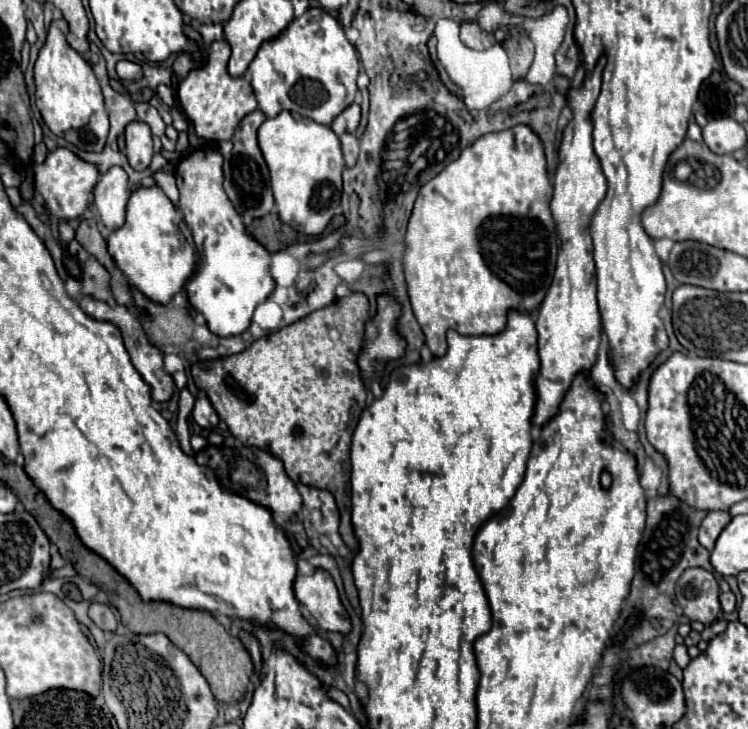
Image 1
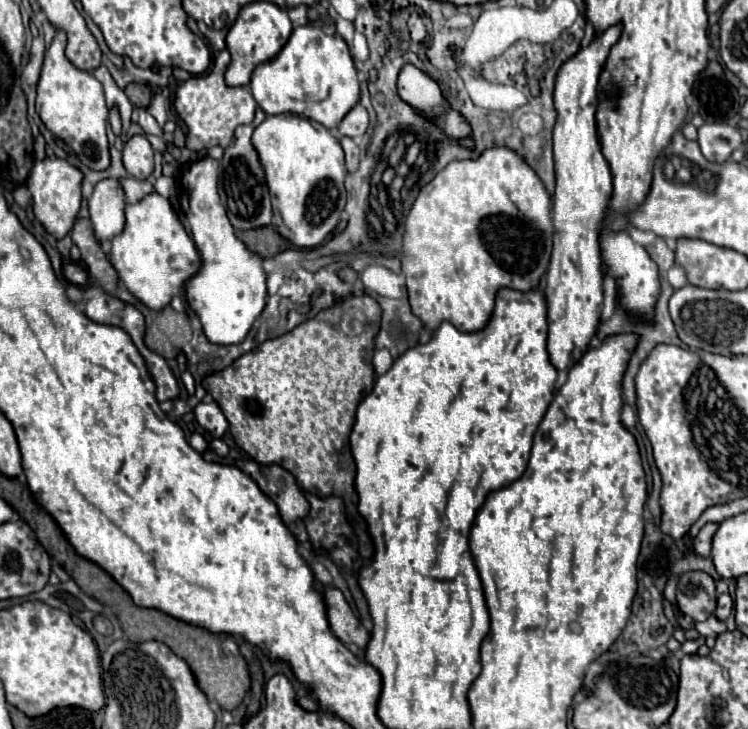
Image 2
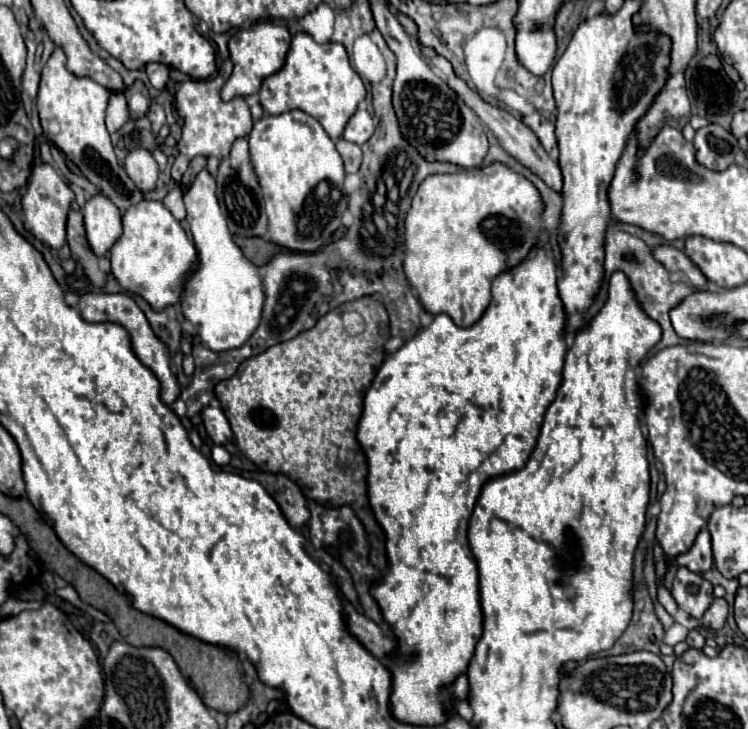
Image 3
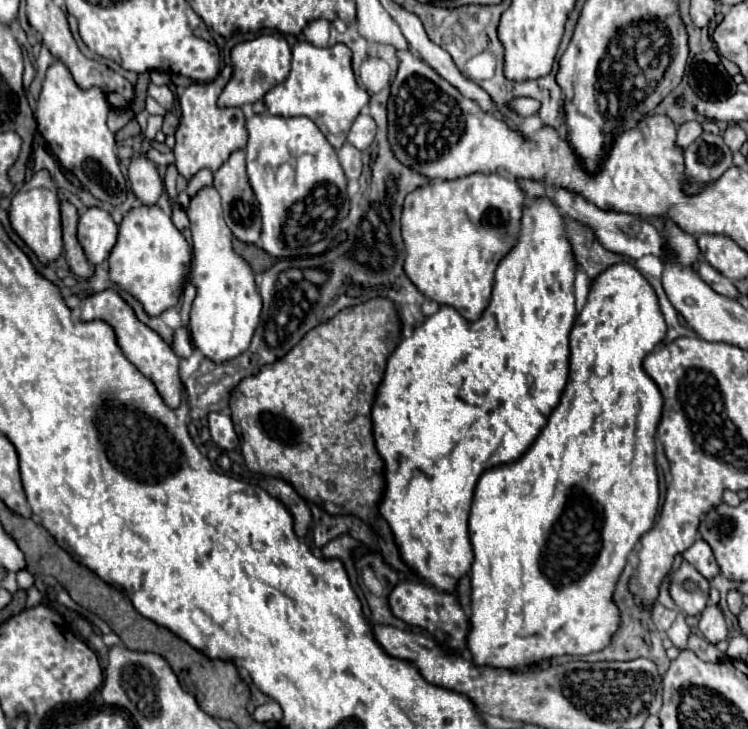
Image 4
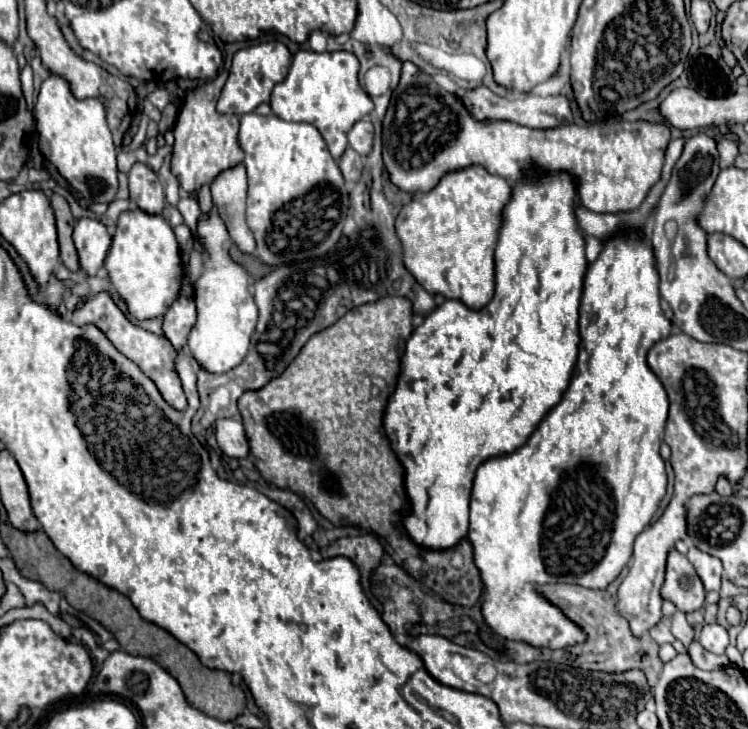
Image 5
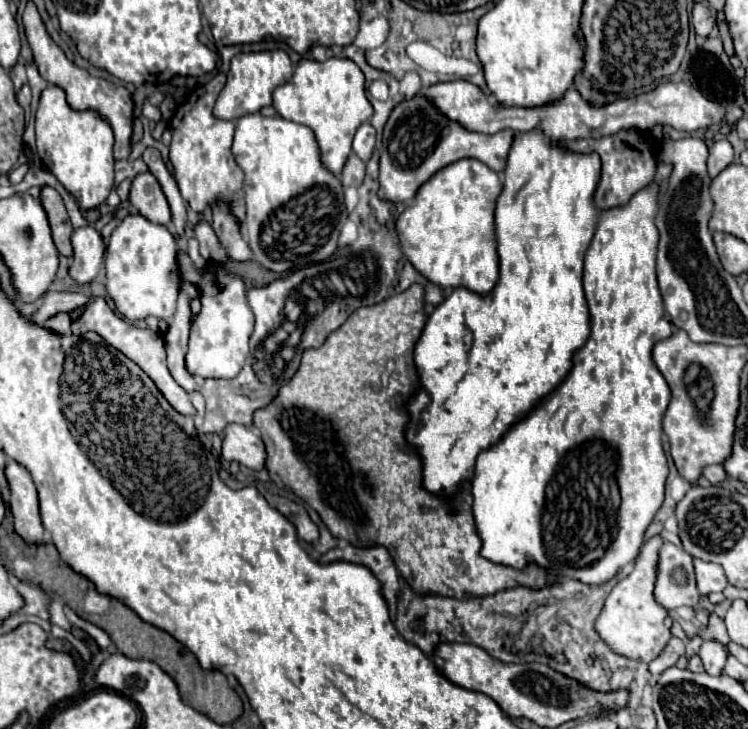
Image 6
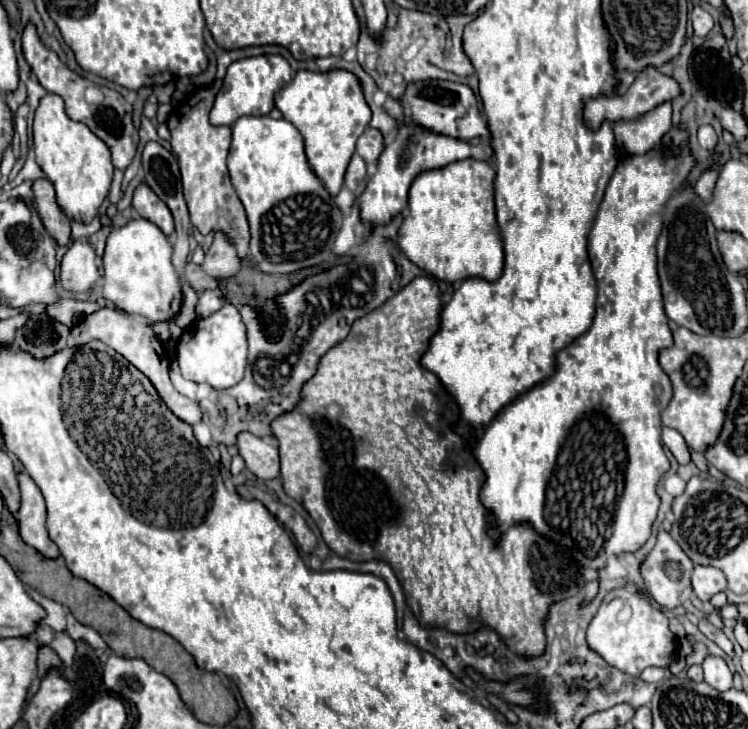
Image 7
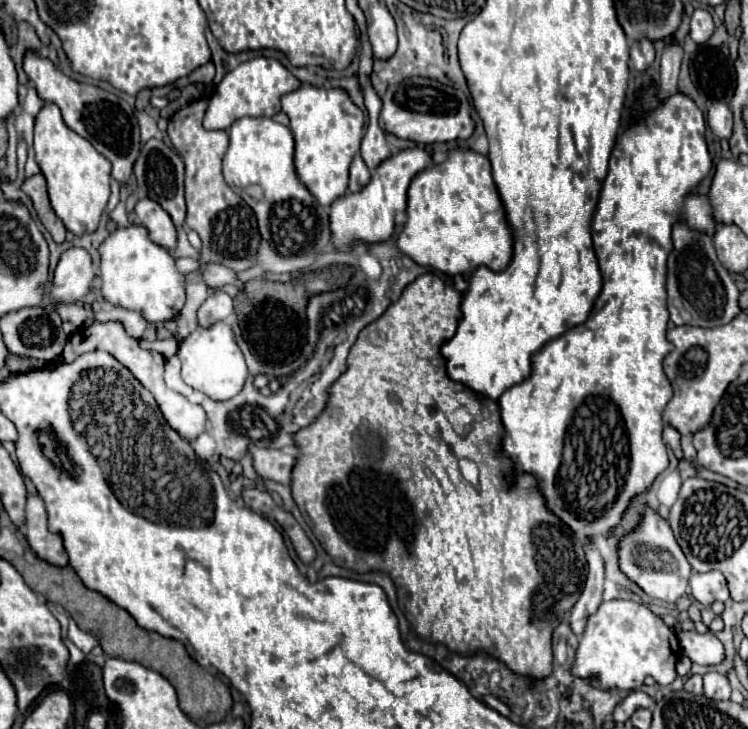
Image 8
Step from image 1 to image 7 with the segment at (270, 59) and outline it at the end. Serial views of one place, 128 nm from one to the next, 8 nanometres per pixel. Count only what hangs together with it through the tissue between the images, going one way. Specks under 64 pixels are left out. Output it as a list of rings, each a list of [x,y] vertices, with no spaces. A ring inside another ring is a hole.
[[[298,70],[290,84],[276,92],[274,100],[282,116],[302,132],[312,170],[326,184],[326,190],[336,196],[342,188],[350,156],[354,154],[354,144],[372,116],[358,78],[348,70]]]

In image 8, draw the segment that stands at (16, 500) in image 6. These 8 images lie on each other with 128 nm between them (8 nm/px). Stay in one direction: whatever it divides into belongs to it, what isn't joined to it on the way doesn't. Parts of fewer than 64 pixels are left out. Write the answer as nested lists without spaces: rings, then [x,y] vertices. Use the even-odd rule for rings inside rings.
[[[28,494],[26,502],[26,522],[24,522],[24,534],[30,544],[30,548],[46,562],[54,566],[66,566],[68,556],[62,546],[62,538],[58,534],[48,532],[46,526],[46,508],[38,494]]]

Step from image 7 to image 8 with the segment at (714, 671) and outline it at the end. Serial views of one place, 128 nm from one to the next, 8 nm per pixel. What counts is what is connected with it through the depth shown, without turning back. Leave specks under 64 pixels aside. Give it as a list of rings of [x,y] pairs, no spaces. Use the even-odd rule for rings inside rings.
[[[706,672],[704,674],[704,694],[716,700],[728,700],[732,686],[728,678],[720,672]]]

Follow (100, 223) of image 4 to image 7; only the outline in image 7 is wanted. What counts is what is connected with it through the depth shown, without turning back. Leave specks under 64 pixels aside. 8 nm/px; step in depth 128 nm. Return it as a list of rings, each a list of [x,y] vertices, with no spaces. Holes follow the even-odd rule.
[[[74,240],[60,262],[60,282],[70,292],[86,292],[100,278],[96,252],[88,240]]]

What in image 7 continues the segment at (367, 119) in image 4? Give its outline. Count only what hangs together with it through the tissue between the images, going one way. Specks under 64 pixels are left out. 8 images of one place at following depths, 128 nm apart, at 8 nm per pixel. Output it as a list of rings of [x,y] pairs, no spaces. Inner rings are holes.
[[[366,128],[364,134],[358,138],[356,142],[356,152],[366,160],[366,162],[374,162],[378,160],[380,152],[384,148],[384,142],[382,142],[382,134],[374,128]]]

